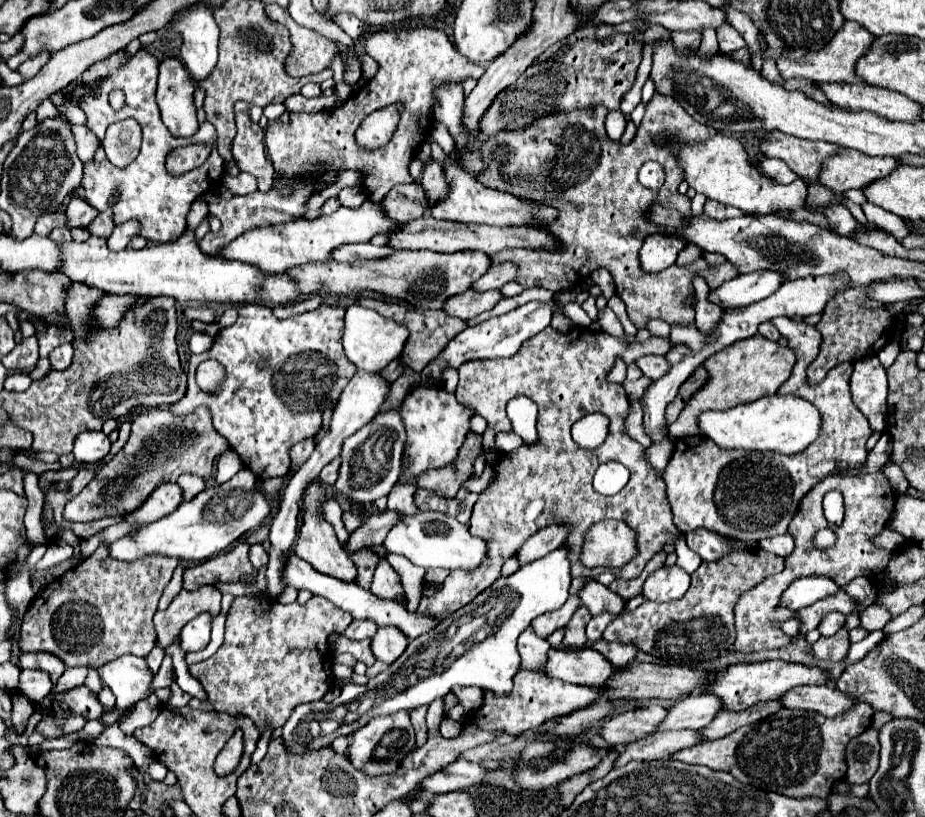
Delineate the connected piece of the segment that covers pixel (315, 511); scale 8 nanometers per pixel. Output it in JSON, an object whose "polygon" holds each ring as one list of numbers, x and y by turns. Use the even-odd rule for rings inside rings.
{"polygon":[[313,482,307,486,305,490,305,498,303,498,303,508,305,508,305,514,303,514,303,526,299,528,299,534,297,534,297,542,295,542,295,548,293,552,307,560,317,572,323,572,323,574,329,574,329,576,335,576,339,580,345,580,345,582,351,582,355,576,357,576,357,568,355,564,349,560,349,556,343,552,343,548,339,546,339,540,335,536,335,530,333,526,319,514,319,506,321,502,325,502,327,496,325,496,325,490,321,488,319,482]]}

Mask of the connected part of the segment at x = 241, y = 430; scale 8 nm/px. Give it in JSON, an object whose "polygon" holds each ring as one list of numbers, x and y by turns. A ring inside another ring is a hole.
{"polygon":[[243,304,239,306,237,322,217,332,213,348,203,354,193,354,189,358,187,392,179,402,171,404,169,410,175,416,185,416,191,414,201,404,209,406,215,430,227,438,229,446,237,450,245,466,251,468,259,476,259,480,285,476,289,472,289,448,295,442,313,438,319,432,325,408,335,410,339,394,355,374,355,366,351,366,351,362,347,362,347,356,343,354,343,344,341,344,343,326,345,326,345,308,341,306,321,304,317,310,309,310,279,320,273,314,273,308,265,304],[207,358,215,358,227,368,227,378,219,394,207,394,195,384,195,370,199,362]]}

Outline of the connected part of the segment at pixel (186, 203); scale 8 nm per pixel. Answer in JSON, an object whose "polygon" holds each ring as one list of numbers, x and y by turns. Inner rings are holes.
{"polygon":[[141,48,133,58,125,58,123,52,117,52,117,54,113,54,111,58,117,60,117,64,115,64,113,70,109,70,109,72,103,74,103,72,99,72,101,66,99,66,99,62,97,62,95,66,91,66,91,68,77,80,77,82,87,82,87,84,91,84,91,82,103,78,103,84,99,86,99,90,95,90,95,94,87,96,87,100,81,104,81,108,83,108,85,114,87,114,87,128,93,130,99,140,103,140,103,138,105,138,105,130,107,130,109,124,119,122,119,120,125,120,127,116,129,116,129,118,135,118,135,120,139,122,141,130,143,130,141,152,139,152,139,156,137,156,129,166,117,168,117,166,113,166,113,164,107,160,103,146,99,146,99,150,97,150,97,154,95,154,95,160,85,164,83,182,81,182,81,186,73,192,73,196,83,196,83,198,85,198,91,206,95,206,99,212,111,208,117,224,123,224,123,222,127,222,127,220,131,220,131,218,137,218,137,220,141,222,141,232,139,232,139,234,141,234,143,238,147,238,147,240,153,240,153,242,171,242,171,240,179,238,179,236,185,232,185,216,187,216,187,212,189,212,193,200,197,200,197,198,199,198,201,194,205,194,207,190,215,190,215,188,221,184,221,178,223,178,223,172,225,172,225,170,223,170,223,158,219,156,217,146,215,146,215,144,217,144,217,130,215,130,212,124,206,121,200,124,199,130,189,138,175,138,175,136,171,136,169,130,165,128,165,124,161,122,159,104,157,104,157,100,155,100,157,66,159,66,157,58,151,56,151,54,149,54,147,50,143,50,143,48],[111,90,123,90,123,92,125,92,125,108,123,108,121,112,113,112,111,106,109,106,107,96,109,96],[187,144,213,144,213,146,211,146,213,150,211,150,209,158,207,158,201,166,189,170,189,172,183,174,183,176,169,176,167,170,165,170,165,156,167,156,173,148,187,146],[113,194,117,194,117,202,115,202,115,204,109,204,109,200,113,198]]}

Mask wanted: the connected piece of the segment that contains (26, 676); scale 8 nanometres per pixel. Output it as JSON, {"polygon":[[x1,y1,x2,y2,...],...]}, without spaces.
{"polygon":[[23,670,19,690,27,694,33,702,41,702,51,690,51,680,41,670]]}

